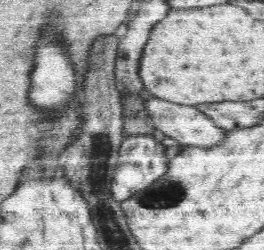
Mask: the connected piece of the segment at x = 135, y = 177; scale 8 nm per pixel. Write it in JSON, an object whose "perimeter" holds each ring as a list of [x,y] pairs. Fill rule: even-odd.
{"perimeter":[[[131,135],[124,138],[119,150],[118,164],[111,183],[113,200],[121,203],[131,200],[137,192],[148,191],[153,182],[158,181],[167,171],[169,160],[165,155],[165,145],[157,142],[153,135]]]}

